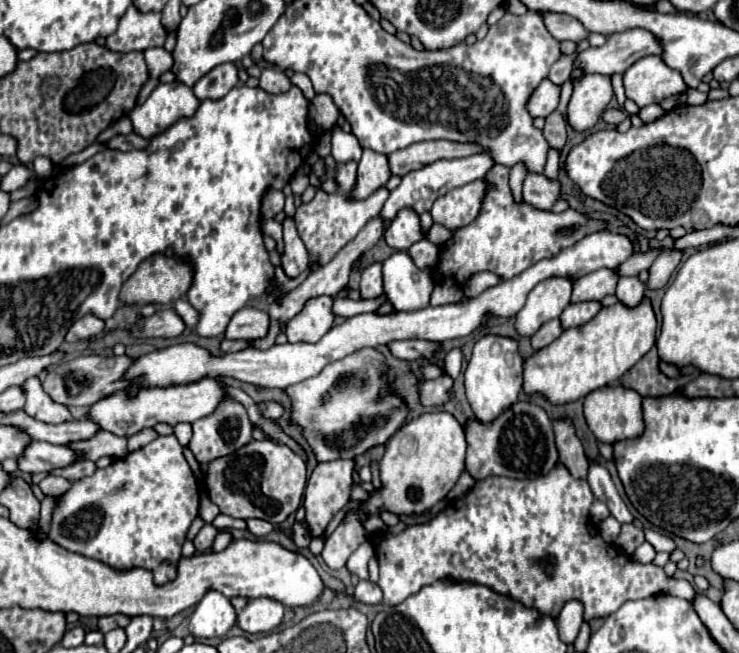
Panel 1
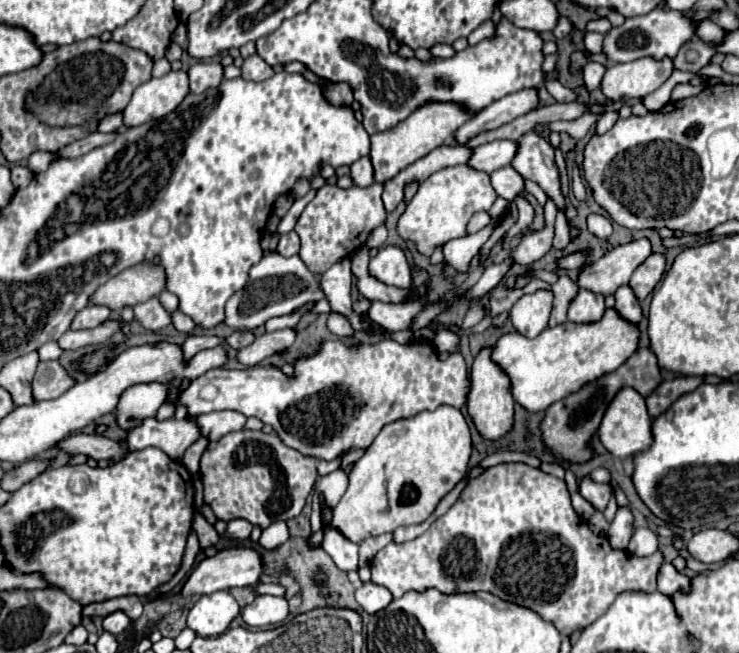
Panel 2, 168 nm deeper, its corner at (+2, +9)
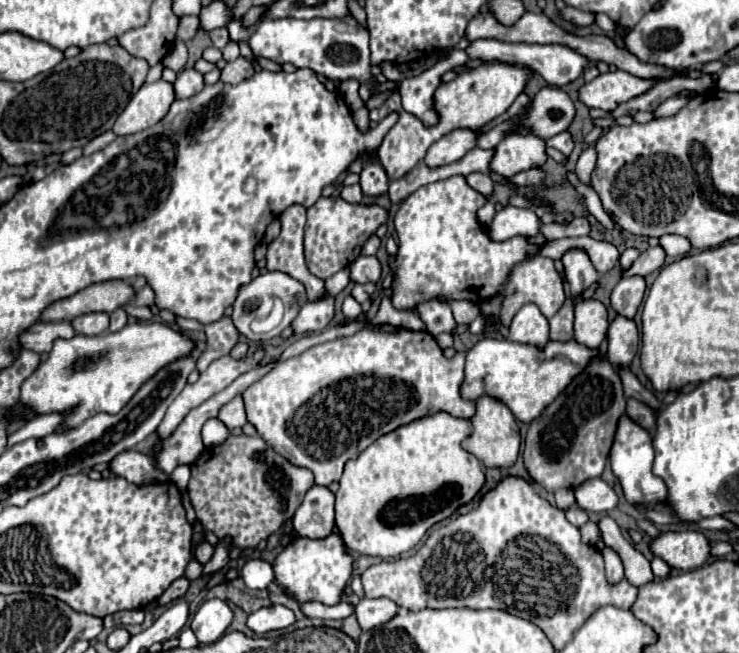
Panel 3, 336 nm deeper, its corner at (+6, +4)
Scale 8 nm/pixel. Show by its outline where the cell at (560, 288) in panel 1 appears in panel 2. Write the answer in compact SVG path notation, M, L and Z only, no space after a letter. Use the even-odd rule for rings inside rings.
M537 290L533 294L523 294L509 312L515 330L527 338L535 338L541 330L547 328L551 304L553 304L551 290Z

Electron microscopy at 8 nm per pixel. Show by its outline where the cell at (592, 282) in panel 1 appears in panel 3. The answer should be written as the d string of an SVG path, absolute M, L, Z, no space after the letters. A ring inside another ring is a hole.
M659 245L657 247L649 247L645 253L639 255L639 259L633 263L633 267L629 271L625 271L623 275L641 275L641 277L645 277L645 275L661 269L663 263L665 263L665 257L667 255L665 255L665 251Z

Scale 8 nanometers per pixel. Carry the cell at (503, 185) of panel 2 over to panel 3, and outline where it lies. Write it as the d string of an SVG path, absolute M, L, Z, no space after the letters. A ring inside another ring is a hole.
M471 173L471 175L465 177L465 181L467 181L469 187L473 187L475 191L479 191L481 195L491 197L491 193L493 193L493 181L491 181L489 175L485 175L485 173Z

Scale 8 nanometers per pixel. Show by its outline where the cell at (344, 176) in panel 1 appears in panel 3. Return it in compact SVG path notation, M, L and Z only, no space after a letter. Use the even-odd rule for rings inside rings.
M369 161L365 165L365 169L361 171L359 185L361 185L361 189L363 189L365 195L379 197L379 195L387 193L387 189L389 189L389 177L387 177L385 169L379 163Z

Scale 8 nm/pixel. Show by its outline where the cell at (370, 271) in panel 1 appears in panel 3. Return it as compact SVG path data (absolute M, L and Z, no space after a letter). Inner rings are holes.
M429 301L429 303L421 303L417 307L419 317L423 319L423 323L427 325L427 331L437 337L439 333L453 333L453 329L457 327L451 307L447 303L439 303L439 301Z

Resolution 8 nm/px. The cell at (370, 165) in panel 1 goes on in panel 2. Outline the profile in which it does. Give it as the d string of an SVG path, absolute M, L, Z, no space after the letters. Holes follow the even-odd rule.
M429 102L429 104L421 106L421 108L417 108L407 120L403 120L393 130L373 134L371 136L369 158L371 158L371 164L373 164L373 178L375 178L375 182L385 182L385 180L393 178L405 166L413 164L419 158L423 158L433 148L439 148L445 142L449 142L453 138L453 132L461 124L465 124L469 118L471 116L465 110L461 110L459 106L455 106L455 104Z

